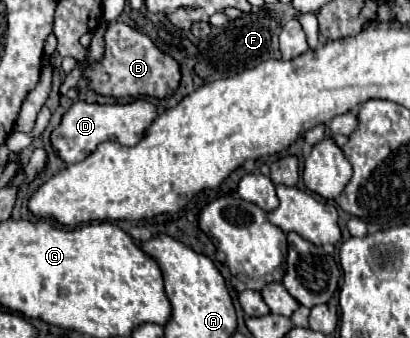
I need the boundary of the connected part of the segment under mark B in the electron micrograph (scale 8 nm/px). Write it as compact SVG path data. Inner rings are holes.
M115 21L103 35L105 39L105 53L101 61L91 65L91 71L83 71L87 79L87 87L103 97L157 97L165 99L171 97L179 83L181 83L181 67L179 63L163 53L149 35L135 31L123 21Z

